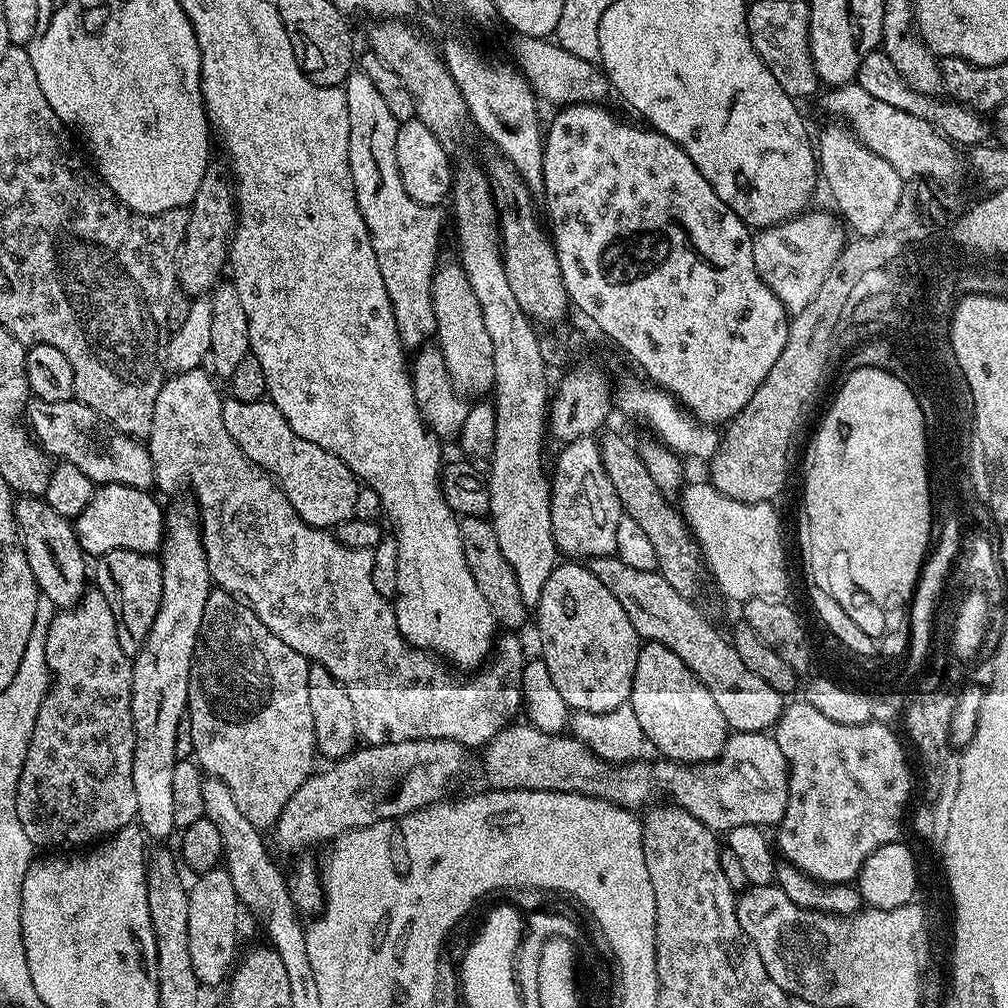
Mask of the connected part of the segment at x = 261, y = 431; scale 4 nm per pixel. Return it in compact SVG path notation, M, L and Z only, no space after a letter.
M225 399L222 423L230 438L234 438L238 450L283 488L290 506L294 506L307 524L332 530L342 521L353 519L354 502L361 489L355 474L334 454L322 450L322 446L314 446L314 442L306 442L306 438L294 434L290 422L282 418L282 410L278 410L271 400L242 402Z

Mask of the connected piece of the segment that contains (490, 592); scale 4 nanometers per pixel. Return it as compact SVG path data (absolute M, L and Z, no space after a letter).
M466 516L460 520L460 538L462 550L466 554L466 566L470 566L470 574L474 574L474 582L486 602L490 602L490 610L494 614L497 625L504 630L520 630L524 623L529 623L529 605L522 602L522 594L518 594L518 578L506 562L502 554L502 546L498 546L498 538L494 534L491 523L482 516Z

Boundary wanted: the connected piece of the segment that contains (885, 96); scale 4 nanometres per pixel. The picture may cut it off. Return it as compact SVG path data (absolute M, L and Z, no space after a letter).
M876 49L868 56L864 56L863 62L860 64L860 70L856 75L855 81L862 86L868 94L874 98L881 99L882 102L889 103L895 109L905 110L906 113L921 116L924 119L933 118L936 126L947 136L952 143L963 146L979 145L985 138L986 130L982 122L983 117L976 113L973 109L965 107L963 104L955 102L947 102L948 104L938 104L934 108L934 101L929 95L920 94L909 87L900 76L895 64L890 60L889 56L883 49Z

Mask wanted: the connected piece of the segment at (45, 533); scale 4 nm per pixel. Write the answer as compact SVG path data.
M20 496L14 507L16 527L24 545L26 562L30 562L30 570L34 570L36 585L57 609L71 608L84 595L90 580L89 565L88 568L84 565L86 553L80 548L80 539L76 536L73 521L58 514L54 506L35 496Z

